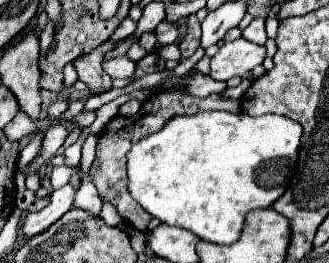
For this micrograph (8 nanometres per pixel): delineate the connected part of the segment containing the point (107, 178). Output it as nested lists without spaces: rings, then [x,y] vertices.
[[[158,92],[158,96],[146,100],[142,104],[142,108],[134,114],[134,116],[116,116],[108,122],[108,126],[100,132],[98,138],[98,146],[96,146],[96,160],[98,160],[98,174],[92,176],[94,186],[98,188],[98,194],[104,202],[110,202],[118,214],[130,222],[136,230],[146,230],[148,222],[152,220],[152,216],[126,192],[126,152],[130,150],[132,144],[136,144],[142,136],[160,130],[166,120],[170,120],[172,116],[178,114],[196,114],[202,110],[226,110],[226,112],[240,112],[240,100],[232,100],[232,98],[224,98],[222,94],[210,94],[208,98],[194,98],[194,96],[186,96],[186,94],[178,94],[178,92]]]

